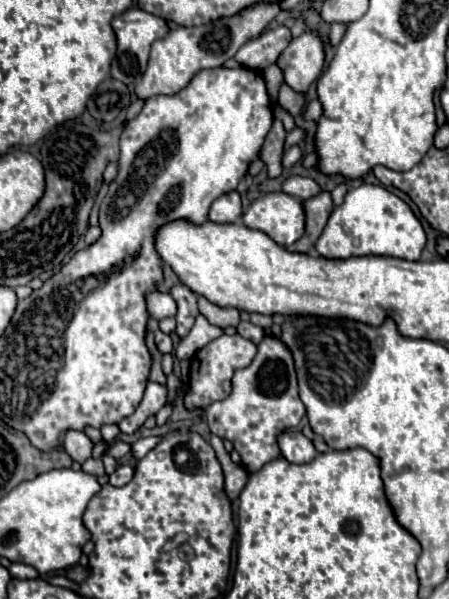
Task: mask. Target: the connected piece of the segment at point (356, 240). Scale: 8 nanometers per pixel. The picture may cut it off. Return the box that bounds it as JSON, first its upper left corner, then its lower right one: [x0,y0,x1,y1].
[316,183,426,261]

